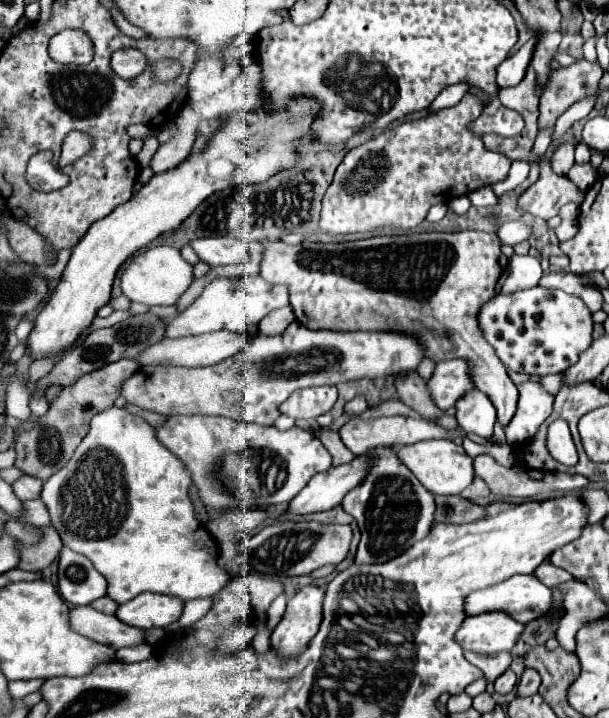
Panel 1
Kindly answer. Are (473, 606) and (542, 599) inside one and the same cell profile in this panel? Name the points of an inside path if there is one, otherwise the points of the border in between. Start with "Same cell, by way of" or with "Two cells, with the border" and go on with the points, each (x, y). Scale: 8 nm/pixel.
Same cell, by way of (507, 597)

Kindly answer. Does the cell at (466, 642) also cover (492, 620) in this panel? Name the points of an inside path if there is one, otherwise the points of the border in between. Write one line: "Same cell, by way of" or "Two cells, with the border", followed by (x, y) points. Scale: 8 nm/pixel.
Same cell, by way of (481, 628)

